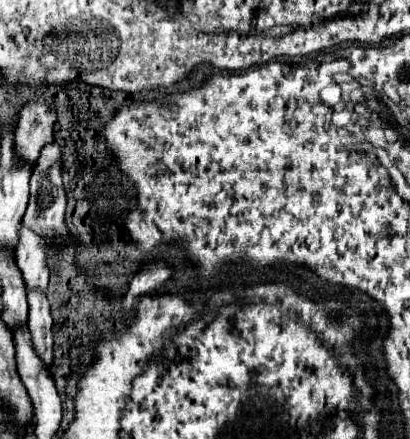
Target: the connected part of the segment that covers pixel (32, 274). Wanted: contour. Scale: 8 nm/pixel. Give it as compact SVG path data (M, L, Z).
M22 223L20 231L18 231L16 263L24 275L26 287L40 287L42 291L46 291L46 287L48 287L46 253L48 253L46 241Z

